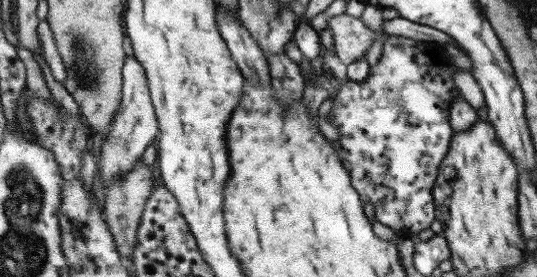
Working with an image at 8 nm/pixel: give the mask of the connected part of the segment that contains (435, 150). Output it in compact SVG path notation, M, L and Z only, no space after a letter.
M391 36L384 43L381 59L371 68L366 80L348 80L344 86L339 86L330 110L323 117L326 122L331 121L330 124L340 133L334 147L344 161L344 167L350 171L362 203L370 202L374 206L375 220L400 236L418 234L435 219L430 190L453 132L448 123L448 107L452 97L460 95L454 86L453 73L458 68L441 48L438 43Z

